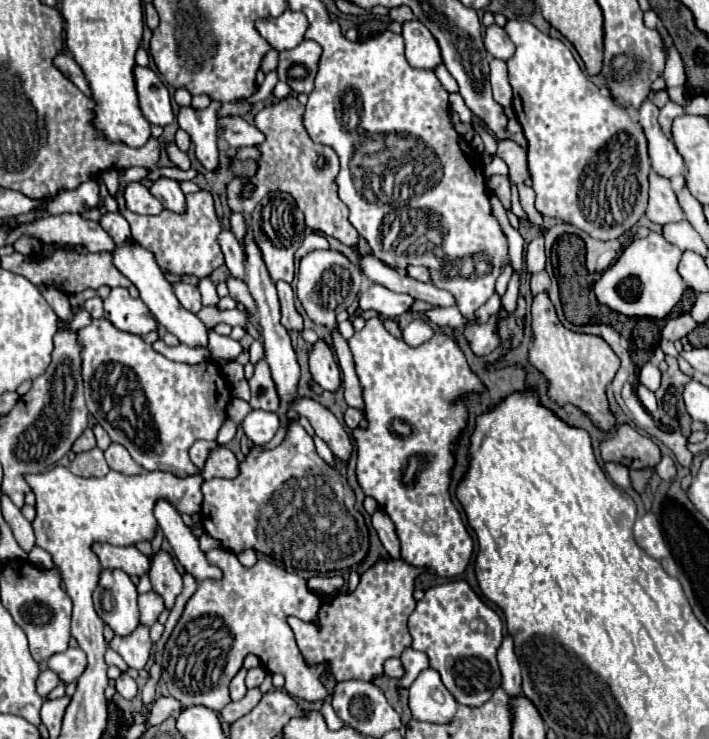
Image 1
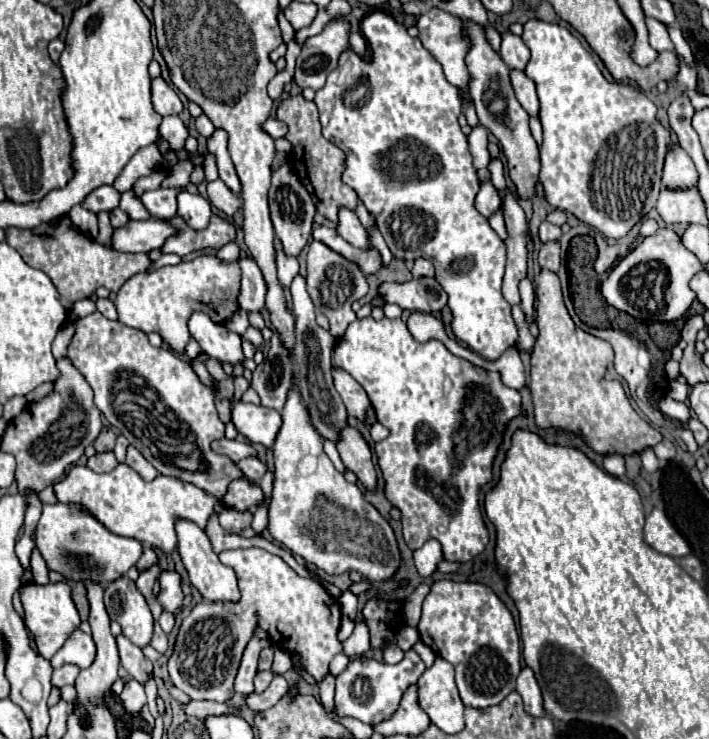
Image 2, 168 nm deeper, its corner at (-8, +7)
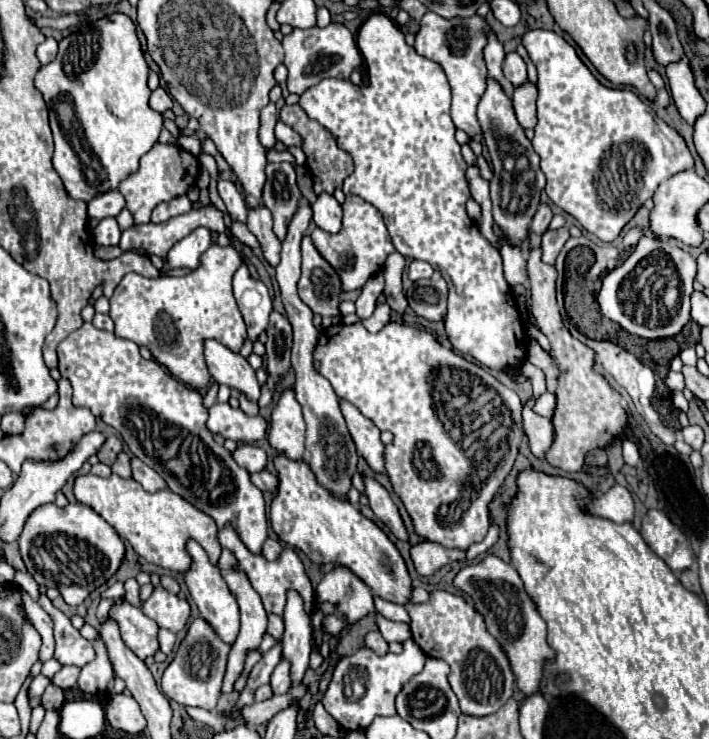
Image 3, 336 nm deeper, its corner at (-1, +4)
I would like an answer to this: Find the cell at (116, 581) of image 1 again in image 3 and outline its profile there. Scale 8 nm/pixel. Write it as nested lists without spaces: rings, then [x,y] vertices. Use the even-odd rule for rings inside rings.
[[[127,601],[115,603],[109,609],[109,619],[113,619],[119,625],[121,639],[137,657],[145,659],[155,655],[155,651],[159,649],[157,641],[159,627],[139,607],[133,607]]]

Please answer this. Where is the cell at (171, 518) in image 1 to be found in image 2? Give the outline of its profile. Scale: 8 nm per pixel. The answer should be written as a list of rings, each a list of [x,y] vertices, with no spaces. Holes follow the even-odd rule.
[[[176,520],[176,534],[178,534],[178,552],[182,556],[184,568],[190,576],[192,586],[196,586],[196,590],[202,594],[202,598],[208,602],[236,602],[236,600],[240,600],[236,574],[232,568],[224,566],[218,560],[218,554],[212,550],[212,544],[210,544],[210,538],[206,536],[206,532],[188,520]]]

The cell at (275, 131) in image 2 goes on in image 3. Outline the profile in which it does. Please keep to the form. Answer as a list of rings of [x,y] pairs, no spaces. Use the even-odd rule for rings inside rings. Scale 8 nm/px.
[[[277,121],[277,125],[275,125],[275,137],[277,137],[277,141],[281,141],[285,147],[289,147],[289,145],[299,145],[299,143],[301,143],[301,137],[299,137],[291,127],[287,127],[287,125],[281,123],[281,121]]]

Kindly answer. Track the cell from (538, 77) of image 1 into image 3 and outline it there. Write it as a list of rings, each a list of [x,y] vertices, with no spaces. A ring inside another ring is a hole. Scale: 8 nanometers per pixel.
[[[531,29],[523,35],[523,45],[539,75],[539,123],[535,127],[533,149],[541,157],[541,171],[547,177],[545,193],[557,207],[573,215],[589,233],[601,241],[615,241],[639,207],[653,197],[657,185],[677,171],[691,169],[693,157],[683,137],[661,121],[657,113],[639,99],[637,93],[631,89],[603,87],[579,59],[577,51],[555,31]]]

